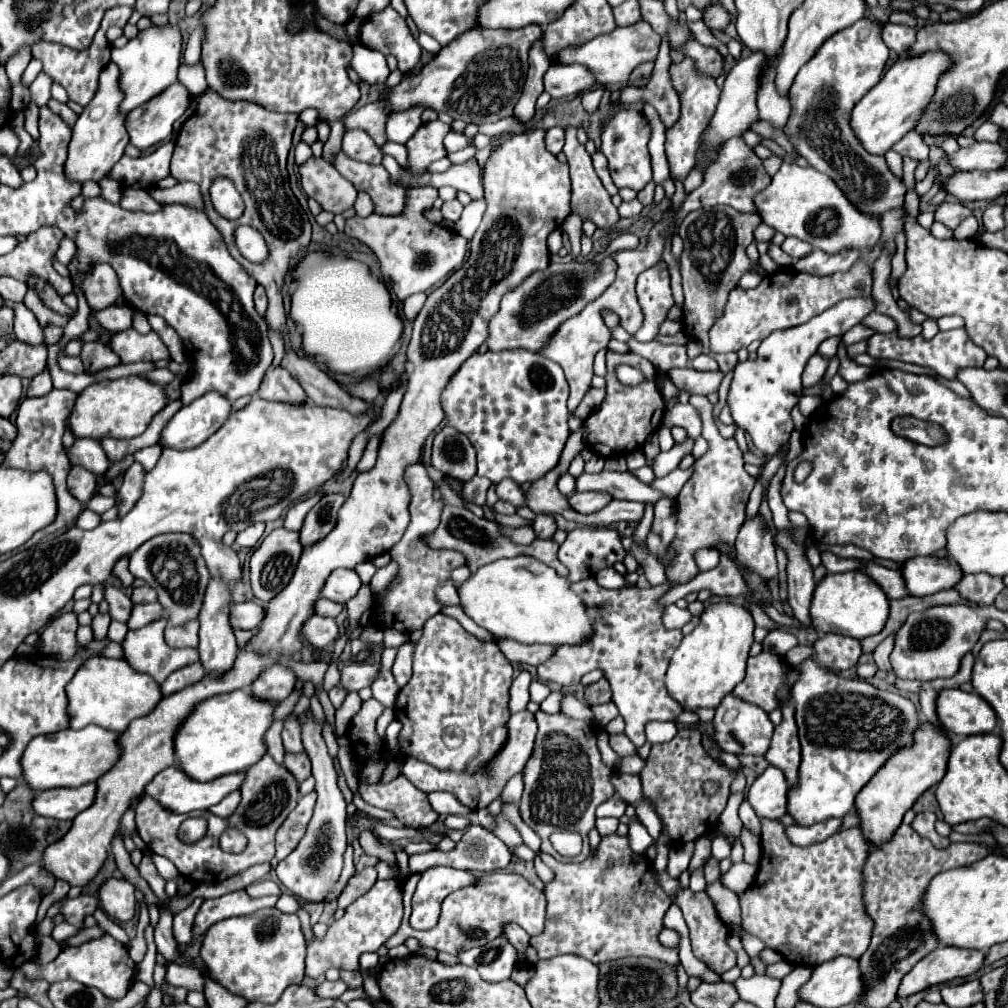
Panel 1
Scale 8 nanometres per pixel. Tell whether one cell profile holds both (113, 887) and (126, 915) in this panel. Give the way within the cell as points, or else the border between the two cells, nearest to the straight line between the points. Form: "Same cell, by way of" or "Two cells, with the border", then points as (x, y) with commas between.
Same cell, by way of (116, 902)

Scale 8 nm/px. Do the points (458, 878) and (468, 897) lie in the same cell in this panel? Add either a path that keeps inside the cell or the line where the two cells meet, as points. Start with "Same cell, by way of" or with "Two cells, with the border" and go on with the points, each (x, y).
Two cells, with the border (425, 930), (433, 929), (433, 926), (437, 925), (441, 906), (445, 898), (454, 891), (478, 885), (480, 882), (479, 874)

